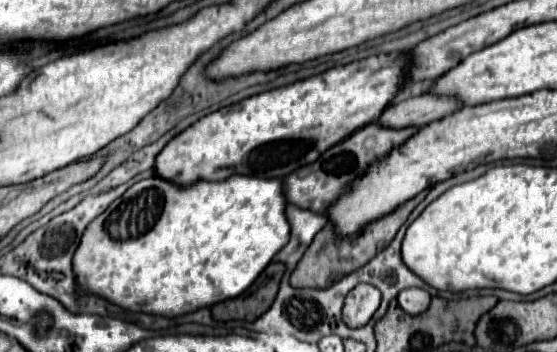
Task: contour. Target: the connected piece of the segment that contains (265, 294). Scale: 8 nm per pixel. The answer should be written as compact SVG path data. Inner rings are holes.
M282 262L268 264L264 272L256 278L256 282L242 296L212 306L212 314L220 320L230 320L230 318L248 320L248 322L256 320L272 306L284 272L286 272L286 264Z

